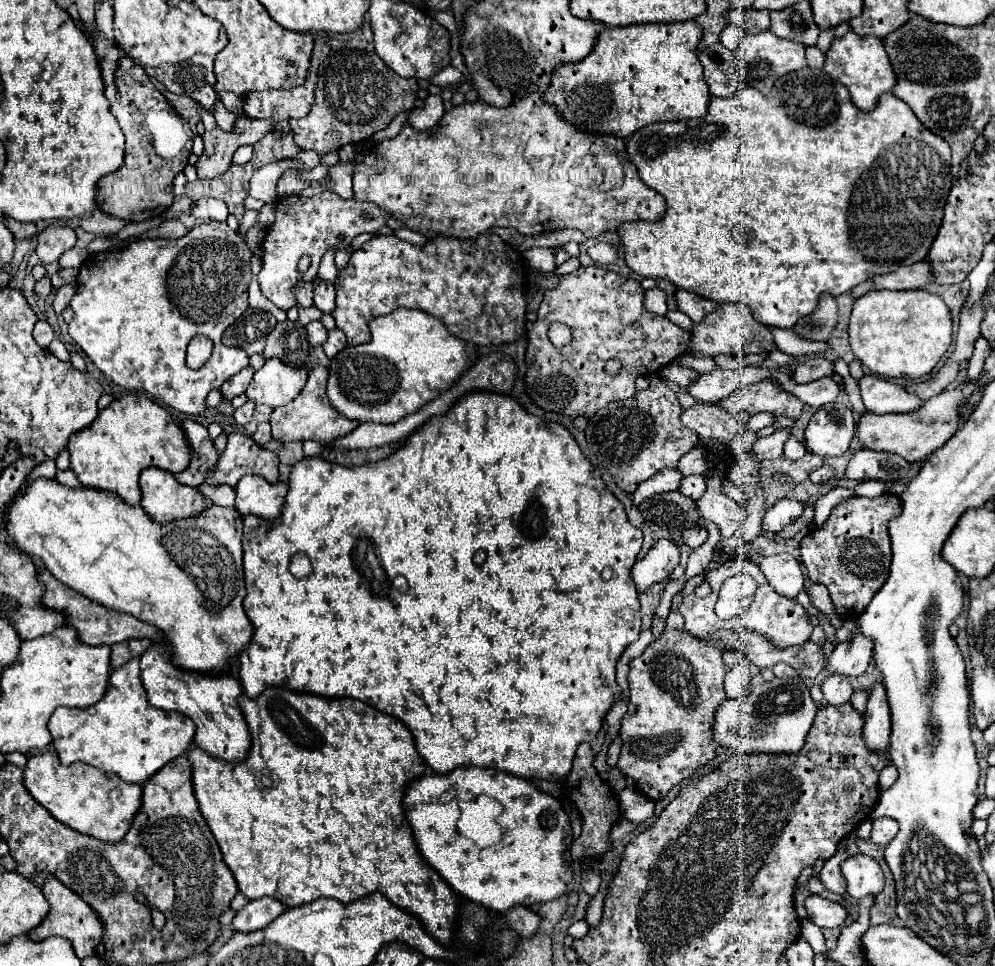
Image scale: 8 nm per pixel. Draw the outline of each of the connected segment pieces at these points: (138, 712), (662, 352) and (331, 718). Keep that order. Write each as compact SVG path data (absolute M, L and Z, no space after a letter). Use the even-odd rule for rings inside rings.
M134 657L126 665L112 671L108 691L96 705L88 709L60 707L52 713L48 723L52 745L64 765L82 761L102 771L116 773L128 783L142 785L168 761L176 759L190 747L196 725L190 717L176 711L156 709L148 703L140 681L138 661L140 657Z
M580 267L572 275L566 275L560 279L556 289L548 289L544 293L544 299L538 309L538 319L534 323L528 323L528 349L526 349L526 393L530 399L542 407L544 411L562 413L568 417L592 417L598 409L606 407L610 401L628 399L636 393L634 379L638 375L650 375L658 373L662 367L672 363L684 349L688 349L690 333L680 329L678 325L670 323L666 317L654 315L644 309L642 305L644 289L640 287L640 281L622 277L614 271L606 271L600 267ZM550 323L564 323L572 329L572 341L564 347L554 347L548 339L548 327ZM610 359L618 359L622 363L618 375L608 375L604 365Z
M268 687L258 699L250 699L244 693L238 699L240 709L244 713L244 719L248 723L250 735L252 735L252 749L246 757L244 763L228 763L228 761L216 761L208 757L208 753L192 747L188 751L188 759L192 763L192 779L194 779L194 793L200 803L200 811L204 819L208 821L220 849L224 855L224 861L228 869L232 871L240 893L246 899L260 899L260 897L274 897L278 899L284 907L300 907L306 903L312 903L320 897L332 897L342 903L352 903L356 899L362 899L370 893L382 893L390 903L398 905L400 909L408 911L410 915L418 917L420 923L424 925L424 931L434 937L438 943L452 947L454 945L454 933L458 927L460 919L460 903L462 897L426 863L426 859L420 855L418 845L414 841L410 823L406 819L404 807L402 807L402 797L414 779L422 777L426 773L426 761L420 757L416 751L416 743L408 727L386 713L380 713L378 709L364 705L362 701L356 699L326 699L326 697L316 697L316 695L304 695L304 693L292 693L284 687Z

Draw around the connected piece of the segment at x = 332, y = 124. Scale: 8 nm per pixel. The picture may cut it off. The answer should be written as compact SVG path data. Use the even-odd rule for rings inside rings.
M332 51L318 69L316 101L312 113L308 117L290 121L294 141L300 149L314 149L320 155L340 149L350 141L360 143L386 129L400 111L412 109L416 93L416 79L400 77L374 51Z

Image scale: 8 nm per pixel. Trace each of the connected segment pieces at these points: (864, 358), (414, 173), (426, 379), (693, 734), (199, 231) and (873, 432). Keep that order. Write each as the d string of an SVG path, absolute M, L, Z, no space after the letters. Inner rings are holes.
M868 291L854 301L848 335L854 355L872 373L918 379L932 373L952 345L952 315L946 303L928 291Z
M534 93L528 95L520 101L514 101L508 107L494 107L488 105L484 101L476 101L476 103L462 103L458 107L454 107L452 111L448 111L440 123L428 131L414 131L410 125L404 125L402 131L394 137L394 139L386 139L382 143L378 143L366 157L362 163L356 165L354 171L354 199L362 199L362 201L374 201L376 205L380 205L382 209L388 209L396 219L400 219L408 229L422 233L428 239L434 239L436 235L442 237L456 237L456 239L474 239L480 233L490 231L494 225L498 227L512 227L516 231L520 231L522 235L538 235L538 233L548 233L554 229L578 229L582 231L586 237L598 237L602 233L608 231L618 231L618 227L622 223L628 221L658 221L664 217L666 213L666 201L664 197L650 189L640 177L638 177L638 169L636 165L632 165L628 161L628 151L626 151L626 141L616 137L616 135L594 135L594 133L584 133L580 129L576 129L572 123L568 123L554 105L548 105L542 97L542 93Z
M400 307L390 315L376 317L370 323L370 333L372 339L368 343L346 347L330 361L328 399L348 419L372 423L396 423L402 417L416 413L420 407L436 399L442 391L450 389L476 361L474 349L470 349L462 339L452 335L440 319L420 309Z
M680 593L673 597L672 613L666 619L664 633L658 639L652 639L652 643L646 647L646 651L640 657L630 661L630 673L628 673L630 701L628 701L628 713L624 715L620 727L622 753L618 769L626 777L632 777L638 789L652 801L660 801L662 797L666 797L666 793L674 785L692 777L700 767L704 767L710 759L714 759L718 747L712 737L714 715L720 703L726 701L722 687L726 673L722 651L714 649L712 645L704 645L700 643L700 639L696 641L696 637L684 633L684 619L680 617L678 611L683 597Z
M202 223L176 241L176 247L160 247L158 239L140 239L118 251L90 255L78 273L76 295L70 301L74 319L68 323L72 341L92 359L92 363L116 385L146 391L156 401L186 413L198 415L206 409L206 395L218 389L228 377L248 367L248 353L230 349L222 343L224 331L248 309L250 249L244 239L226 225ZM194 335L206 335L214 347L202 369L192 371L186 365L186 347Z
M966 381L964 385L942 391L940 395L928 399L922 407L910 413L888 413L888 415L874 415L866 413L860 419L858 425L858 441L862 447L876 449L876 451L892 451L908 459L908 463L918 463L926 459L932 451L938 449L938 445L944 445L958 429L960 423L960 407L964 407L972 393L978 391L978 385L974 381Z

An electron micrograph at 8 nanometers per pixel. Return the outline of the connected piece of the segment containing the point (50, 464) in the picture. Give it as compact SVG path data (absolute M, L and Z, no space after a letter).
M44 461L42 465L38 465L38 467L34 467L34 471L26 477L26 481L24 481L24 485L22 485L22 489L20 489L20 493L26 489L26 485L28 483L32 483L34 479L38 479L38 477L46 477L46 479L56 479L56 467L54 467L54 461Z

